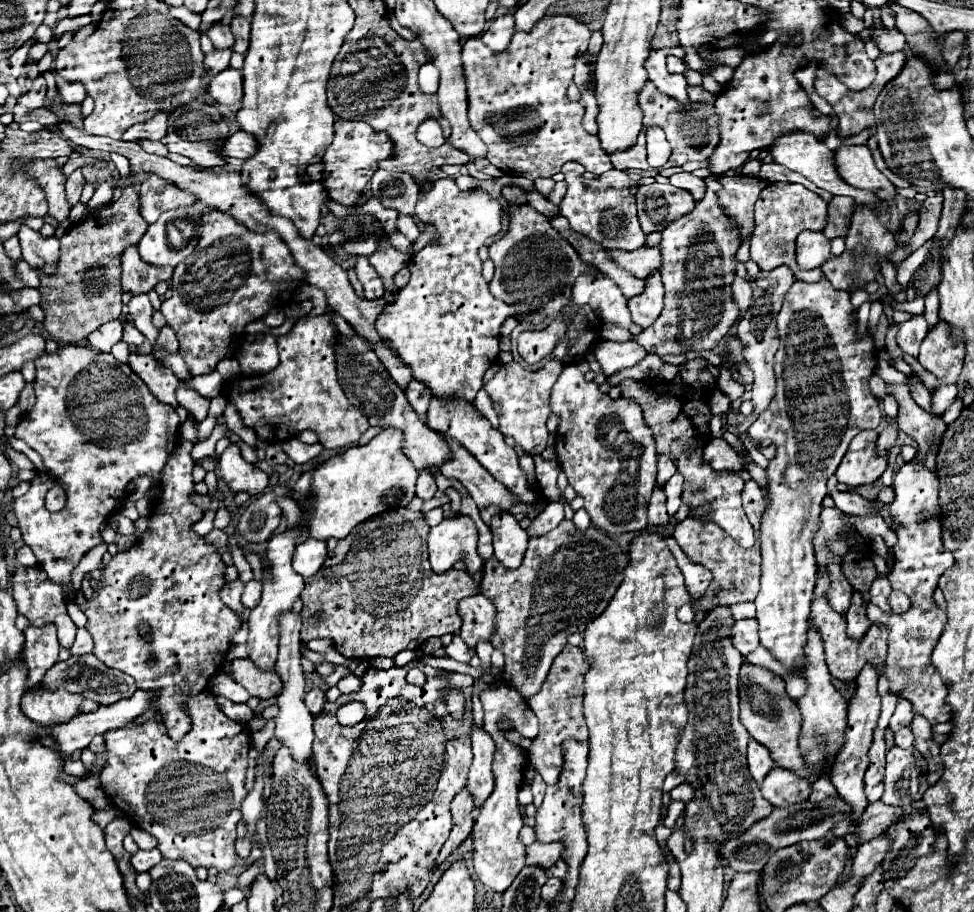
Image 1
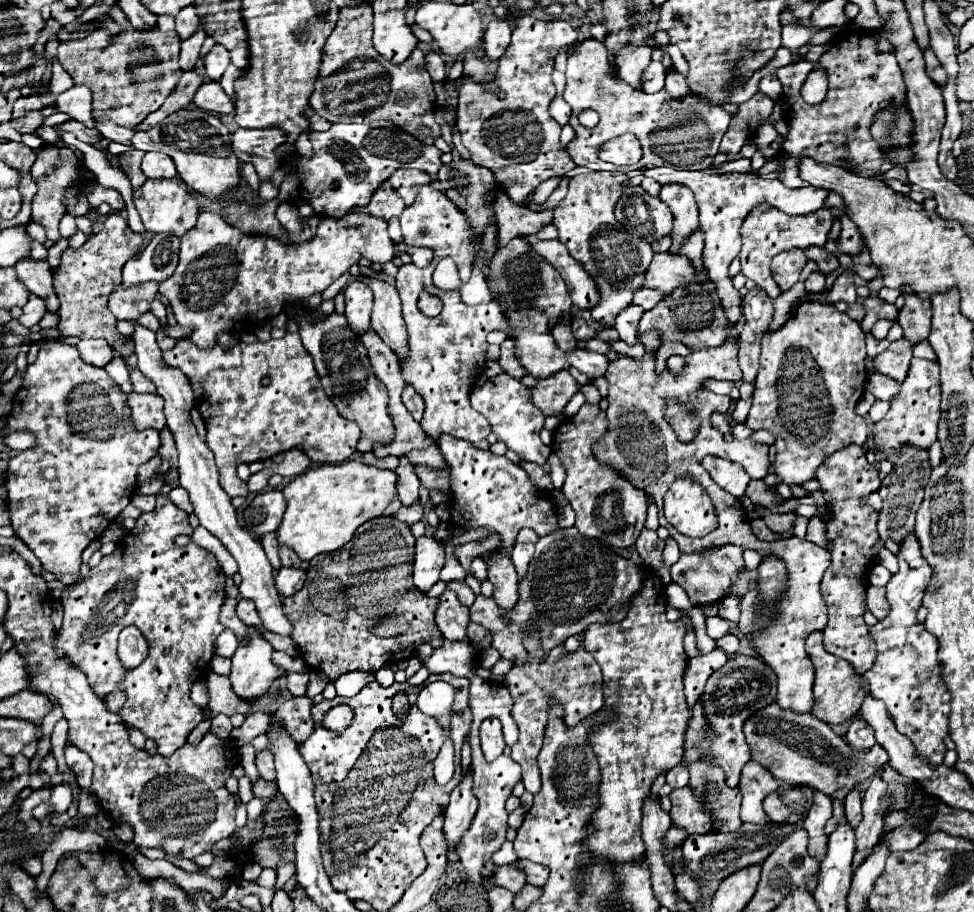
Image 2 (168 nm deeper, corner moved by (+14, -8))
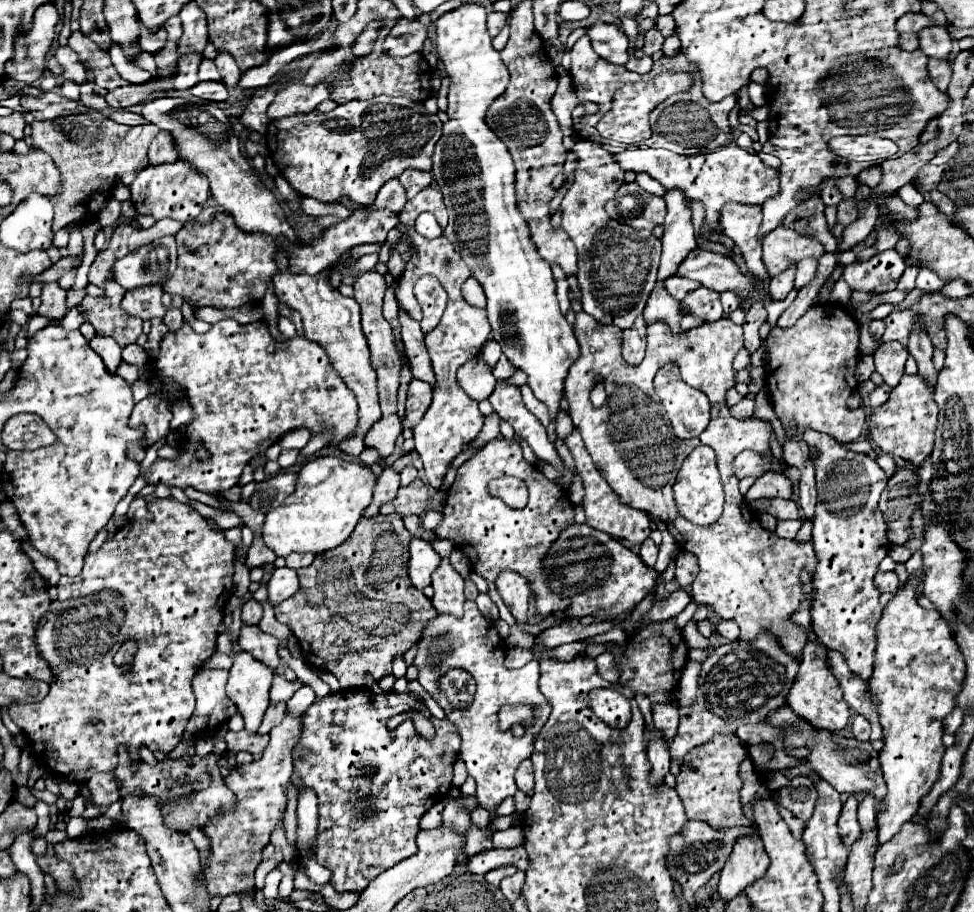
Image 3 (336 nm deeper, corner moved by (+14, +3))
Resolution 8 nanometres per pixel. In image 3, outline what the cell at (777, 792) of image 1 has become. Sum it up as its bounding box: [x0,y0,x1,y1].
[780,777,816,821]

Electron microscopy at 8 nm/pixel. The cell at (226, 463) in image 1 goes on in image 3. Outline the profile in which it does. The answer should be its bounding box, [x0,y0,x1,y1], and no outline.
[144,319,358,493]

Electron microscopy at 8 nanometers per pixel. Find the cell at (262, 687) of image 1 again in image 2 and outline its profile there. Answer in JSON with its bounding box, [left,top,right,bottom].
[204,672,252,718]

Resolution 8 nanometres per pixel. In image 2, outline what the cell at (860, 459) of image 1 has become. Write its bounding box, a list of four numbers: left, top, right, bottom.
[816,444,880,674]

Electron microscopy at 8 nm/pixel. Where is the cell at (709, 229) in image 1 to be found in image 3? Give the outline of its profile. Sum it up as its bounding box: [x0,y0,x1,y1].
[682,287,722,321]

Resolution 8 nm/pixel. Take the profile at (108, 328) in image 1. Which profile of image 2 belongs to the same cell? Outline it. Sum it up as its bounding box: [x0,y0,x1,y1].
[76,338,112,368]

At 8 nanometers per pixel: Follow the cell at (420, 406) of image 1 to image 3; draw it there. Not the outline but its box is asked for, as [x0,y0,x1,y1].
[402,379,432,429]

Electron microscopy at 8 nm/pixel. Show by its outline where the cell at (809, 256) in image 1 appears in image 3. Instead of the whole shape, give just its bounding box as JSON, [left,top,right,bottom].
[768,267,794,301]

